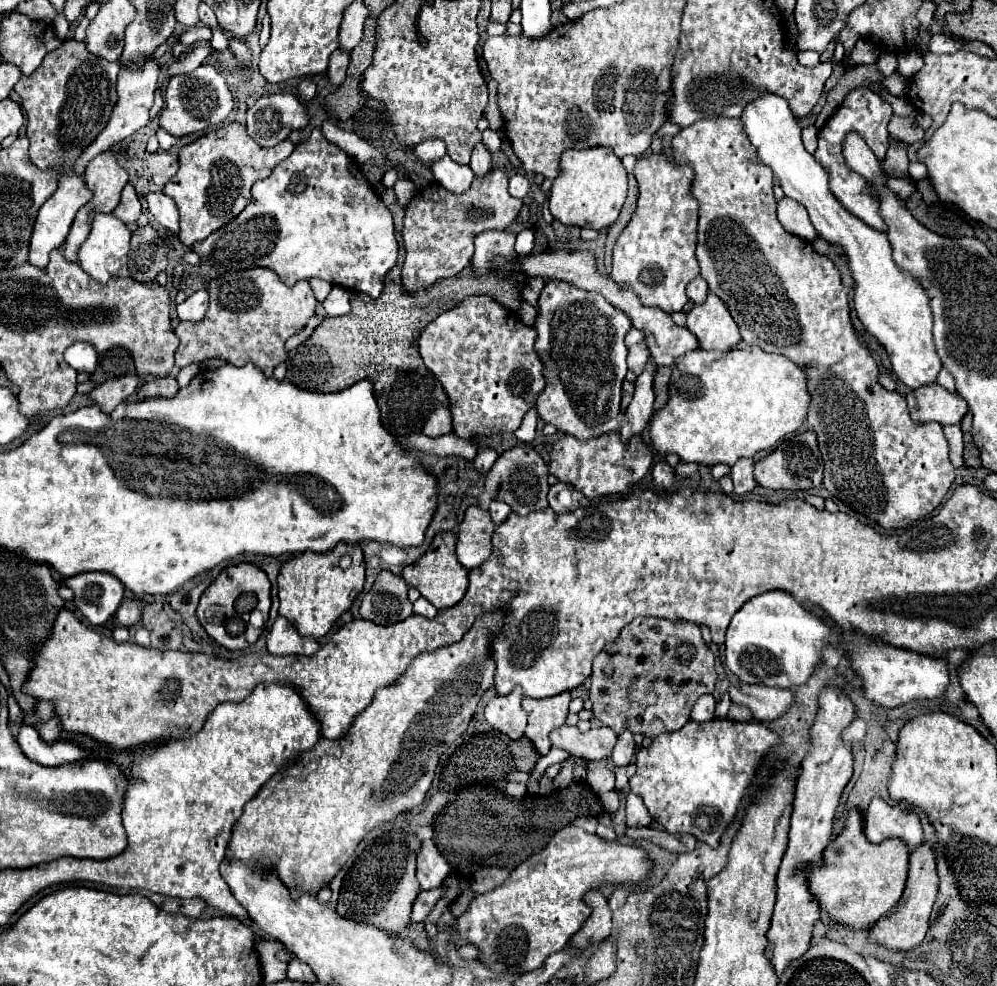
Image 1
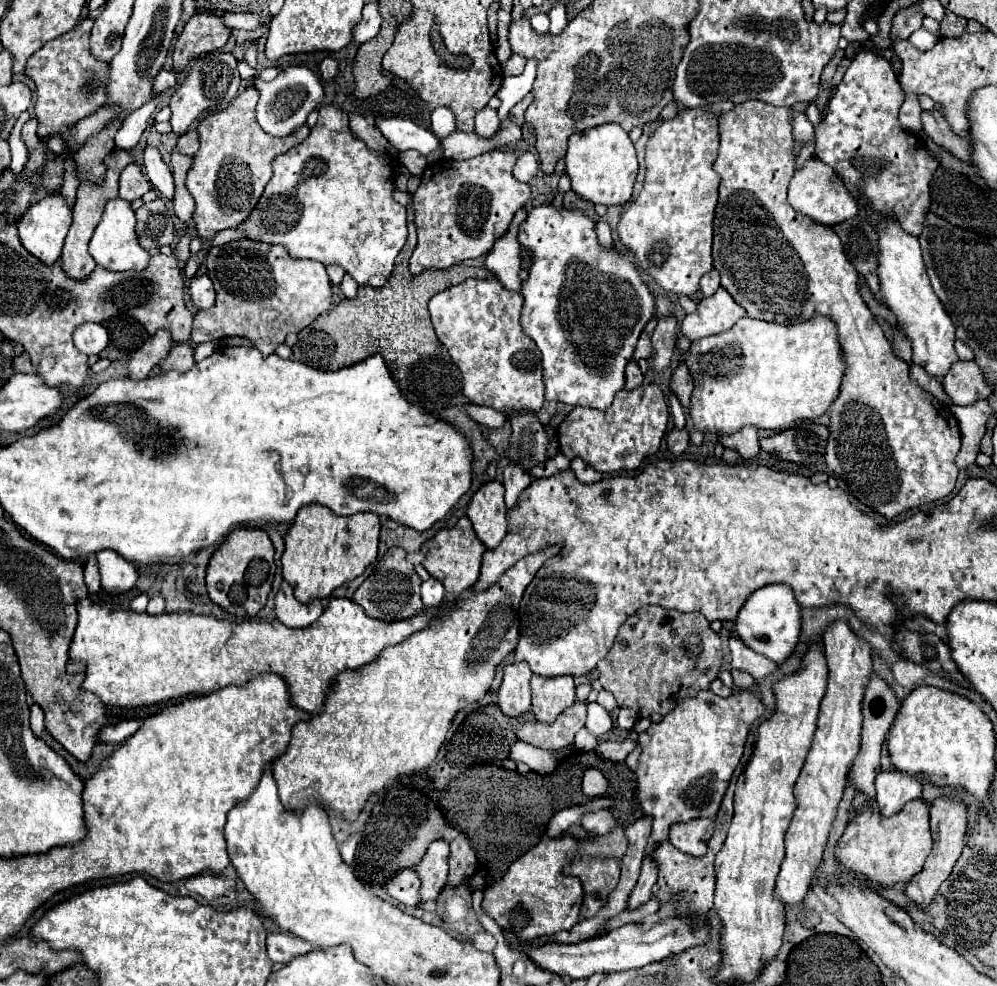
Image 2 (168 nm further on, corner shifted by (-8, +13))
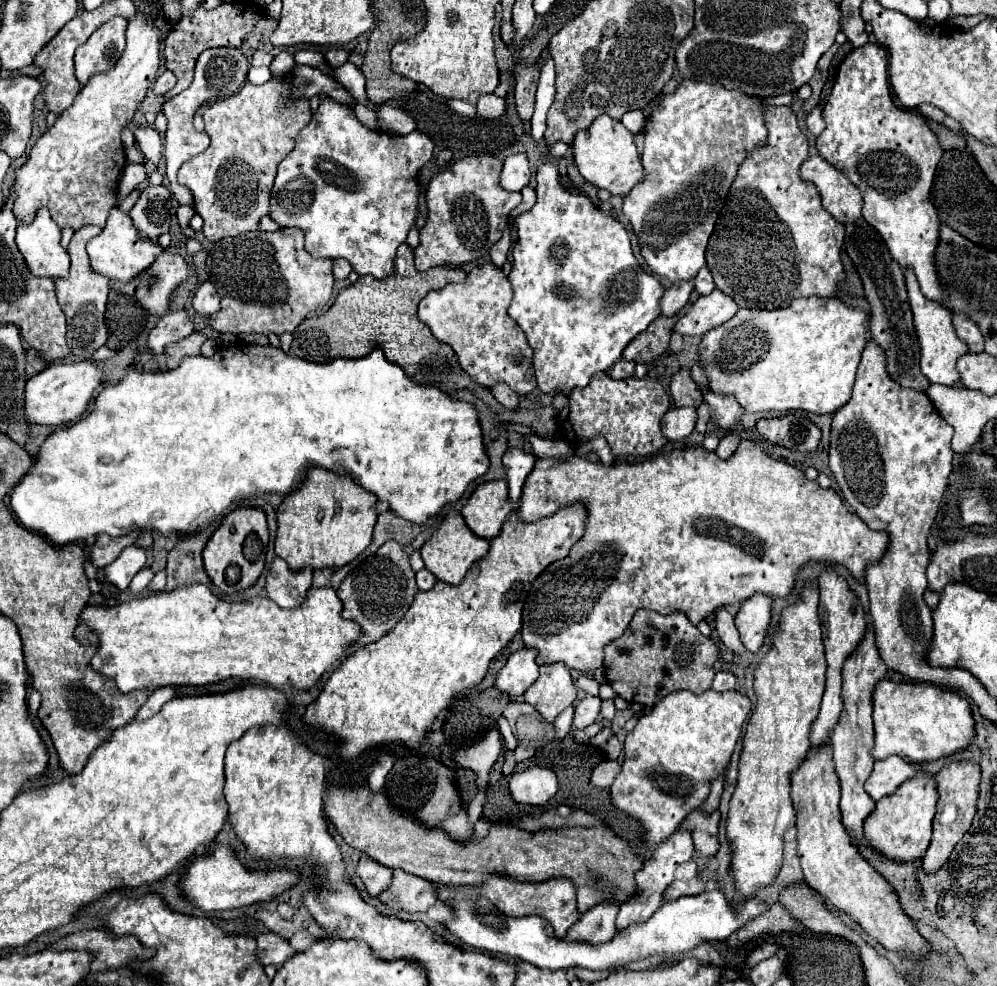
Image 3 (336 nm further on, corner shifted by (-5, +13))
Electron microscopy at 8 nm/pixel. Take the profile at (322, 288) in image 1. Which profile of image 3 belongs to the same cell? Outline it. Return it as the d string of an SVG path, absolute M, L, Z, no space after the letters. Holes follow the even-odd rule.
M334 260L332 262L332 272L334 272L336 280L344 280L352 272L352 268L350 268L350 264L346 260Z

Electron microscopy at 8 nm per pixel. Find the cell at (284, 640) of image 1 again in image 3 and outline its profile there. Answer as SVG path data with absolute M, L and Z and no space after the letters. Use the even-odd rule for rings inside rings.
M274 558L274 566L266 578L266 592L272 602L276 602L280 608L294 610L304 604L310 586L310 568L304 568L304 572L292 572L288 564L284 564L284 560Z

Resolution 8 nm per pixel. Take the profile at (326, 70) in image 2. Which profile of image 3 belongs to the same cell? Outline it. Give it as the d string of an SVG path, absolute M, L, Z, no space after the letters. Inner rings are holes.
M332 48L332 50L328 50L328 52L324 54L324 58L326 58L326 64L328 64L330 68L340 68L342 64L346 64L348 52L344 52L344 50L340 50L340 48Z

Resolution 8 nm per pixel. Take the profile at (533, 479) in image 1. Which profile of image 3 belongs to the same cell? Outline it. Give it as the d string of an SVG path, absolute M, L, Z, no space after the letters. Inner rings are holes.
M498 384L498 388L492 390L494 398L508 410L518 410L518 402L520 402L520 396L516 392L512 392L508 386L504 384Z

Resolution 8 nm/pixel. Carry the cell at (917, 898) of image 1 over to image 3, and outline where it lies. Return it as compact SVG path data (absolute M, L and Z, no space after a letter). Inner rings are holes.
M954 762L936 774L938 804L936 804L936 816L934 816L934 834L932 834L930 848L928 848L926 856L922 858L922 870L926 874L938 872L942 868L942 864L948 860L948 856L952 854L954 846L968 832L972 818L974 818L976 800L978 800L978 782L980 782L978 768L974 764L966 764L966 762Z

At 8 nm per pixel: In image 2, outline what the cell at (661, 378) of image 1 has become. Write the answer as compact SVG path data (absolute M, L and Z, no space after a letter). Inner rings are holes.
M679 364L673 372L673 378L671 378L671 390L673 394L679 398L679 402L683 404L683 408L689 406L689 400L691 400L691 388L693 388L693 380L691 380L691 374L687 370L685 364Z

